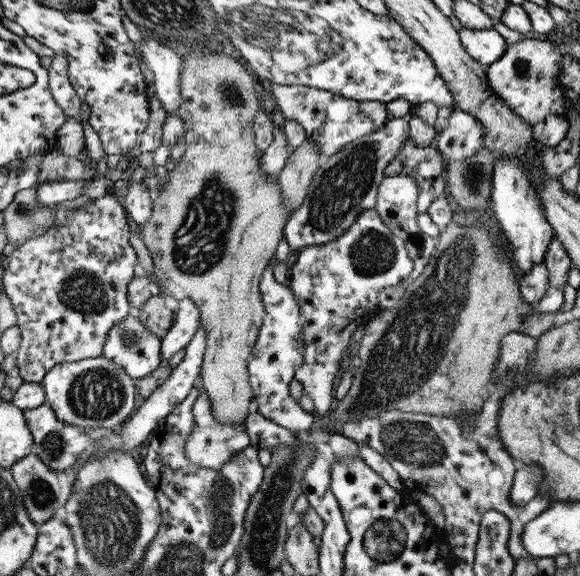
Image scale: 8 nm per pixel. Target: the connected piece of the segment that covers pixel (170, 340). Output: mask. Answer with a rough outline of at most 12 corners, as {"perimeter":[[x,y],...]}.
{"perimeter":[[179,300],[161,338],[163,364],[186,348],[200,327],[198,306]]}

